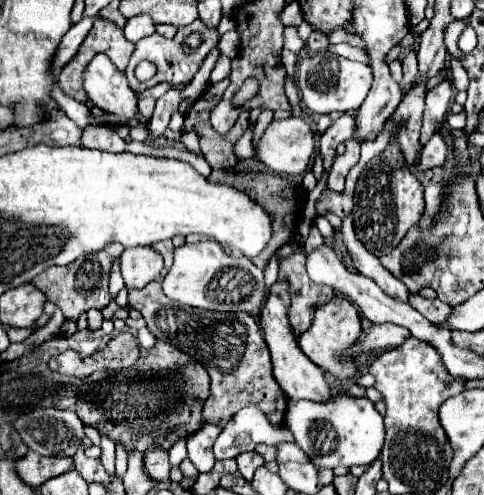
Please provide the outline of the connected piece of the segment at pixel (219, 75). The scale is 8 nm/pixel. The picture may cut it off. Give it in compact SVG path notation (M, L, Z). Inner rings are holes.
M221 55L221 57L217 59L213 71L211 71L211 83L217 83L217 81L225 79L229 73L231 73L231 59L225 57L225 55Z

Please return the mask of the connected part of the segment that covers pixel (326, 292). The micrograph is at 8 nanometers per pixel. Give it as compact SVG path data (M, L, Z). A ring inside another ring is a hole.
M295 253L279 263L279 277L289 283L291 293L291 309L289 321L295 335L309 329L313 321L313 313L319 305L327 303L335 293L331 287L317 285L309 279L305 271L305 253Z

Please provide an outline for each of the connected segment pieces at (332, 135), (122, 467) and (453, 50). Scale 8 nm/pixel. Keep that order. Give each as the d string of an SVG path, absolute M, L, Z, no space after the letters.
M341 115L321 137L319 137L319 151L323 155L323 165L325 169L331 167L333 157L335 157L335 145L355 137L357 133L357 125L355 125L355 117L351 115Z
M117 443L117 473L115 475L123 479L125 473L127 473L127 451L123 445Z
M455 21L455 23L451 23L447 29L445 29L445 43L447 43L447 51L453 55L453 57L457 57L457 59L463 59L465 57L465 53L459 49L459 45L457 45L457 39L459 39L459 33L465 29L465 25L463 25L463 21Z

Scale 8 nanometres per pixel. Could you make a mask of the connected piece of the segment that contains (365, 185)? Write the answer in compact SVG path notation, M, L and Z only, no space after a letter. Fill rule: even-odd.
M389 145L379 159L371 161L371 167L365 167L357 187L355 187L355 207L353 207L353 223L357 239L365 245L367 251L375 255L385 255L393 251L407 231L417 225L419 217L423 215L423 185L421 181L407 171L405 161L397 145ZM381 159L381 161L379 161ZM379 161L379 165L375 165Z

